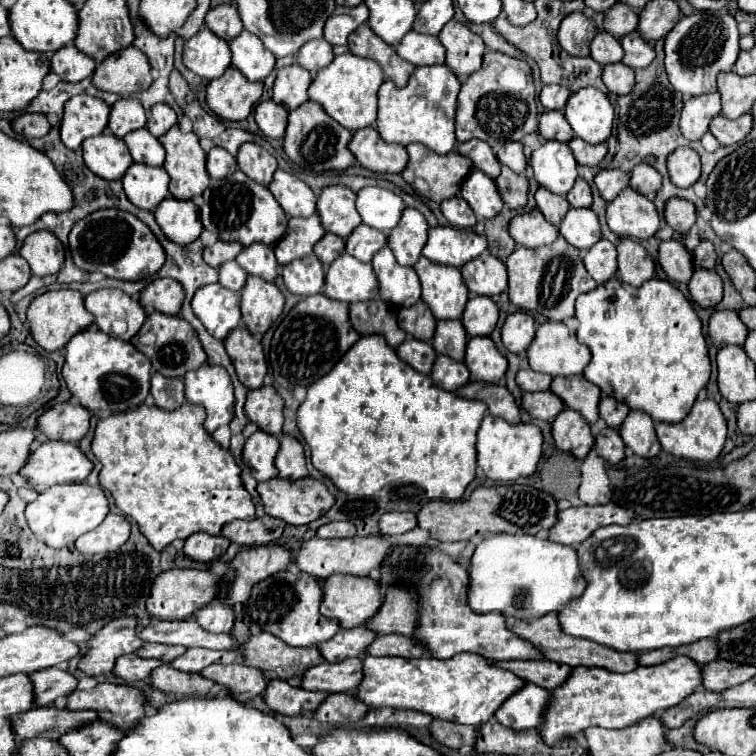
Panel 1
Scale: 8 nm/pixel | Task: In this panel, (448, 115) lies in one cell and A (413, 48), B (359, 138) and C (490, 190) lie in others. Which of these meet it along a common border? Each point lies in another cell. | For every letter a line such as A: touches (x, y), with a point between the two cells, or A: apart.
A: touches (429, 65)
B: touches (385, 140)
C: apart

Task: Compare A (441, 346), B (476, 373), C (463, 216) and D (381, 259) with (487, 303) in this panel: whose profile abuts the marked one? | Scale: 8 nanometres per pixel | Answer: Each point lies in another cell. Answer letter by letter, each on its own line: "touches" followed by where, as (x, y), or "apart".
A: touches (464, 328)
B: touches (479, 335)
C: apart
D: apart

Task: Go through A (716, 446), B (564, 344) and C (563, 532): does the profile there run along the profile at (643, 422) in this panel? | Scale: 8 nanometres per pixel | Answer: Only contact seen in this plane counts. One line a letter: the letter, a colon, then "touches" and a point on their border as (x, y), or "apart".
A: touches (657, 438)
B: apart
C: apart

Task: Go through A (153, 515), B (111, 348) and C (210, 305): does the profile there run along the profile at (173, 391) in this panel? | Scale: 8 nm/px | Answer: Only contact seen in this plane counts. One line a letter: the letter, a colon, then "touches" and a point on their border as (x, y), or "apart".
A: touches (168, 409)
B: touches (150, 381)
C: apart

